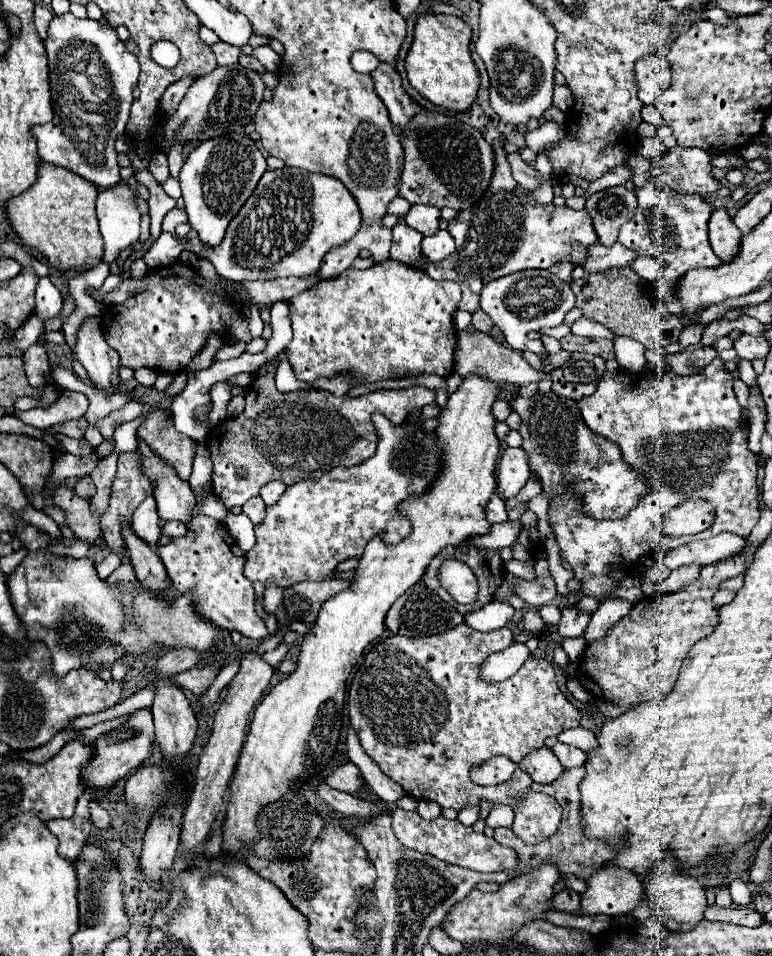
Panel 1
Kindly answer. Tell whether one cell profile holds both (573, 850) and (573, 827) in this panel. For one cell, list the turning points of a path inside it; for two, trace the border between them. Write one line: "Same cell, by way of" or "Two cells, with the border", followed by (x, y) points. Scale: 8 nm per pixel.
Same cell, by way of (572, 850)

